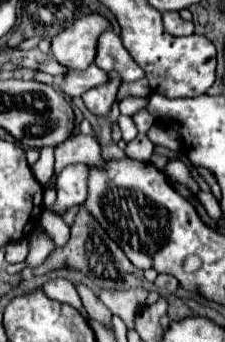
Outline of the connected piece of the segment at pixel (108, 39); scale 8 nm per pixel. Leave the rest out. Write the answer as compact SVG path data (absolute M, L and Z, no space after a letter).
M106 30L98 38L98 50L94 62L104 72L116 70L124 82L134 82L144 78L144 70L130 58L128 50L122 46L122 40L114 30Z

